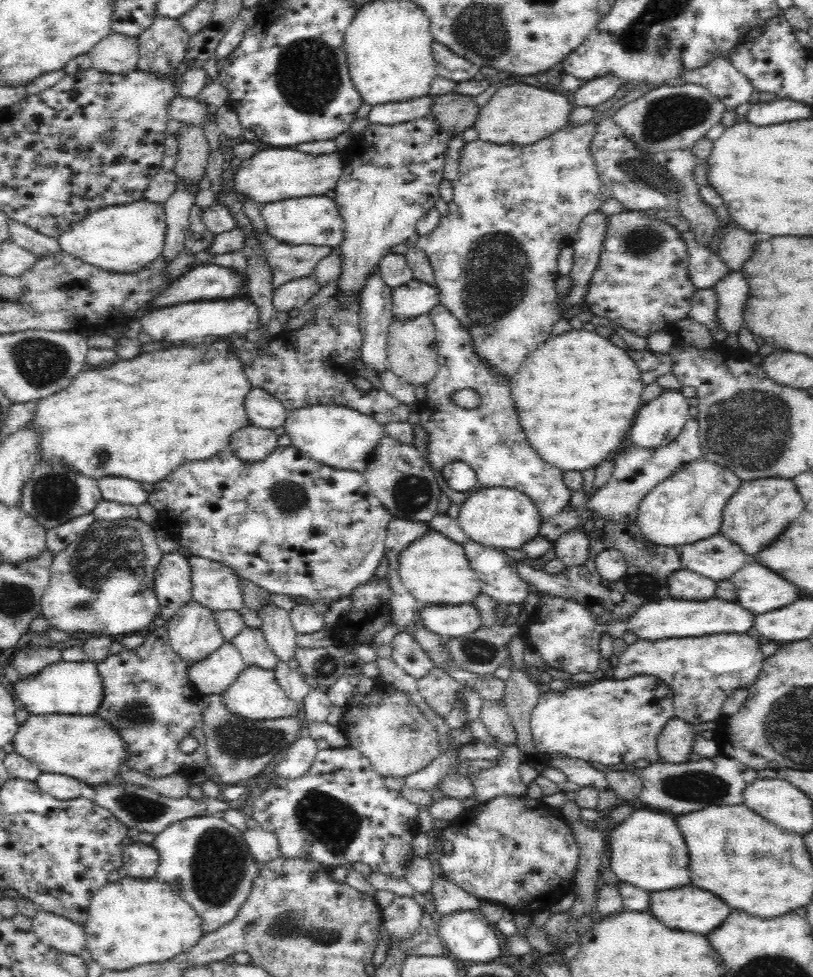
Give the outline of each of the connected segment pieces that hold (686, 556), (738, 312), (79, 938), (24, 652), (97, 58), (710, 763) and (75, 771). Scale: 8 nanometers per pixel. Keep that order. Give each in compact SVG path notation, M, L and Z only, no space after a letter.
M718 533L702 542L678 548L683 568L713 581L728 580L746 564L746 554L734 542Z
M740 271L728 273L711 288L716 294L716 325L726 336L740 332L744 298L748 298L748 284Z
M37 911L31 918L31 930L46 946L60 952L79 954L86 946L84 929L52 912Z
M29 646L18 651L11 664L18 670L19 676L38 674L50 664L61 660L62 650L51 646Z
M110 33L89 52L92 67L106 74L127 74L135 71L139 58L138 47L139 41L136 37Z
M723 755L698 761L656 762L641 769L641 791L636 796L650 808L672 810L674 814L688 814L706 806L734 806L743 803L744 788L756 780L750 767Z
M28 713L26 720L12 738L13 750L39 766L42 773L66 775L86 785L108 783L122 770L127 760L124 741L116 731L96 715L36 715Z

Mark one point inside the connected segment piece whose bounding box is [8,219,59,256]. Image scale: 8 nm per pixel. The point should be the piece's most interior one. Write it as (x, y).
(24, 236)

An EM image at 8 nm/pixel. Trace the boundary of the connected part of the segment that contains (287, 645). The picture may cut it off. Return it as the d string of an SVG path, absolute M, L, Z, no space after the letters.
M270 603L259 612L262 619L262 631L265 634L270 650L288 665L290 660L295 659L297 632L293 628L289 612Z

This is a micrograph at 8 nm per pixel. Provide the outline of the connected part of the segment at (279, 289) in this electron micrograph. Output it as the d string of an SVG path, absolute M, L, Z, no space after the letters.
M311 277L298 278L291 282L276 286L272 294L272 305L275 312L290 312L300 309L311 296L318 292L318 285Z

